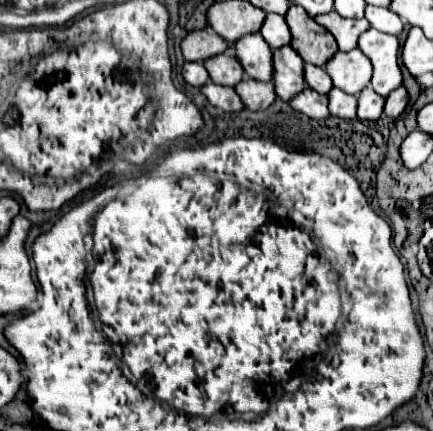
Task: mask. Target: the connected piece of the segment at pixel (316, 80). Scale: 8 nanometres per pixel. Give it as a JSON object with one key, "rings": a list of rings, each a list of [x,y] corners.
{"rings":[[[313,64],[305,66],[305,82],[309,84],[309,88],[313,88],[319,94],[327,94],[333,88],[333,82],[329,78],[329,74]]]}

